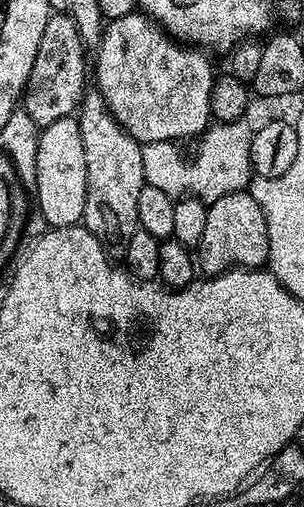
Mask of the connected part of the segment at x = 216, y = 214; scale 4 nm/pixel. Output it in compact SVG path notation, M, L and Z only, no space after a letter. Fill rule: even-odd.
M247 190L235 191L208 204L206 226L198 248L198 267L205 276L221 275L223 271L233 269L263 268L268 262L269 249L266 217L255 194Z

